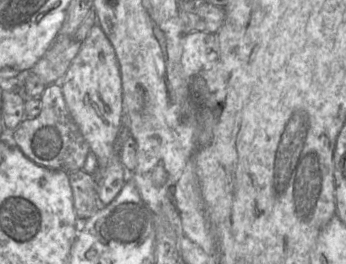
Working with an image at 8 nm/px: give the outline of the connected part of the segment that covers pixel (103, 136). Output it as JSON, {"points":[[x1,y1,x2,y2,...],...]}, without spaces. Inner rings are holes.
{"points":[[98,23,90,29,61,82,54,84,60,84,67,109,73,121,88,143,90,151,97,157,97,170,93,175,97,179,99,203,101,206,106,206,117,197,124,184,130,179,130,174,121,163,120,154,114,148,116,137,123,124,122,83,119,64,111,42]]}

